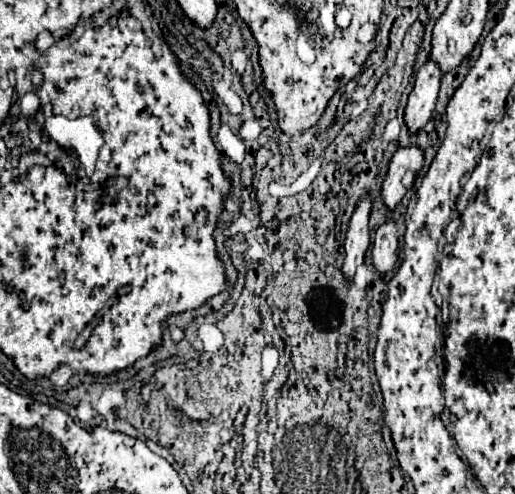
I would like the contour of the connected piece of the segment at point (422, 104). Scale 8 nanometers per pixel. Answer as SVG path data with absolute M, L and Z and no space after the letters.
M431 58L421 66L415 78L415 88L409 94L407 108L405 108L405 124L411 132L419 132L433 116L439 86L441 86L443 72L437 62Z

